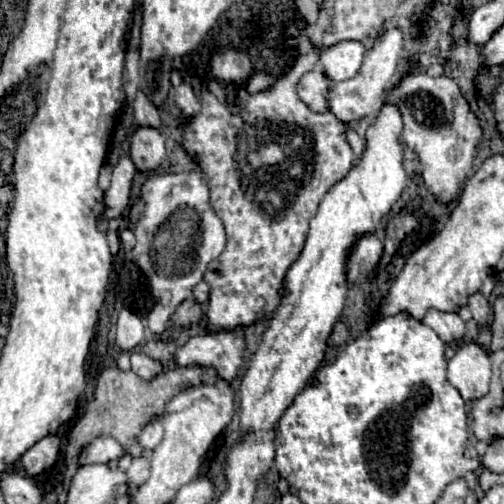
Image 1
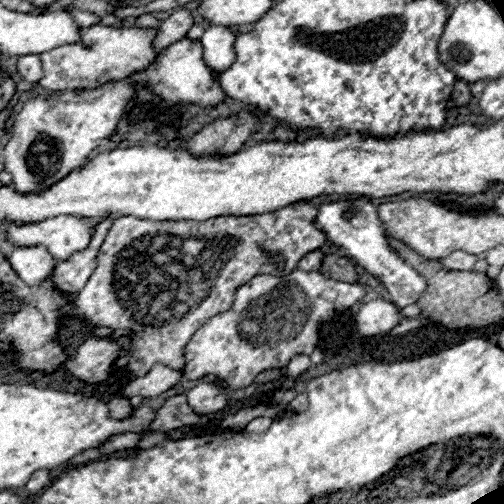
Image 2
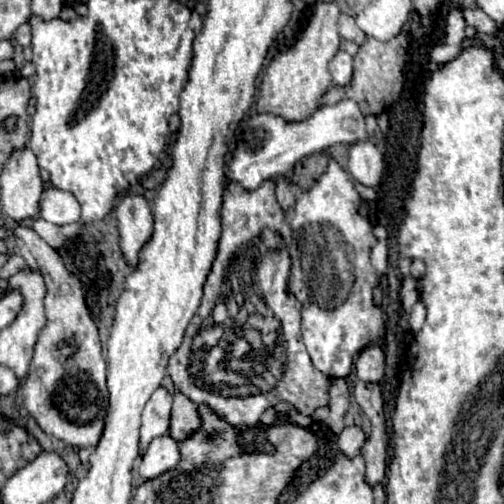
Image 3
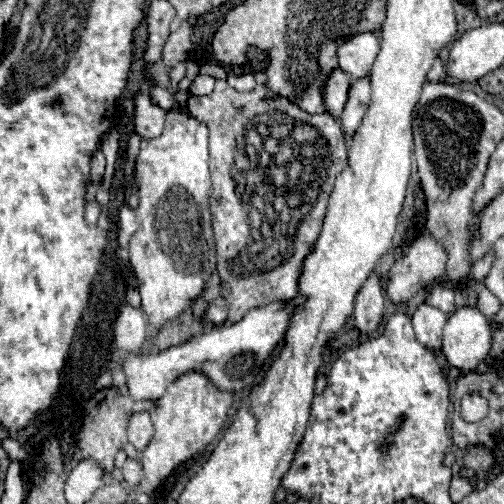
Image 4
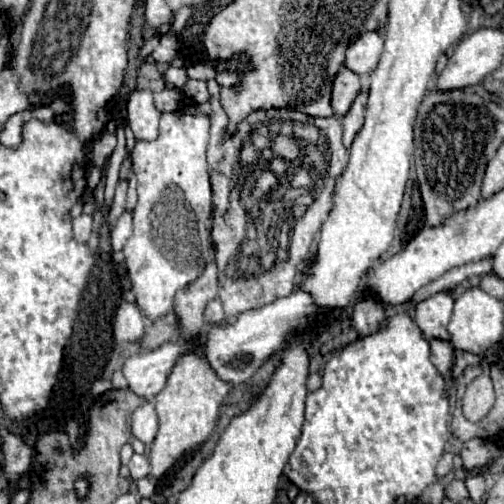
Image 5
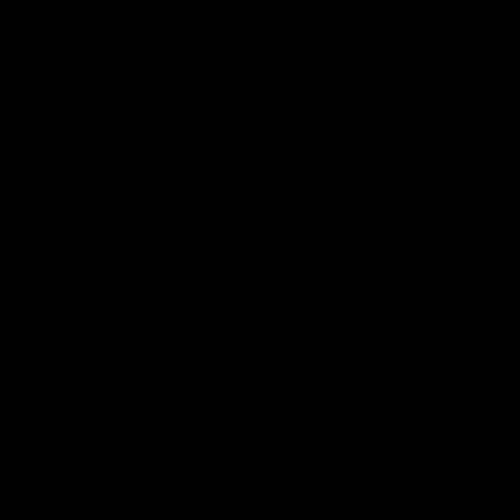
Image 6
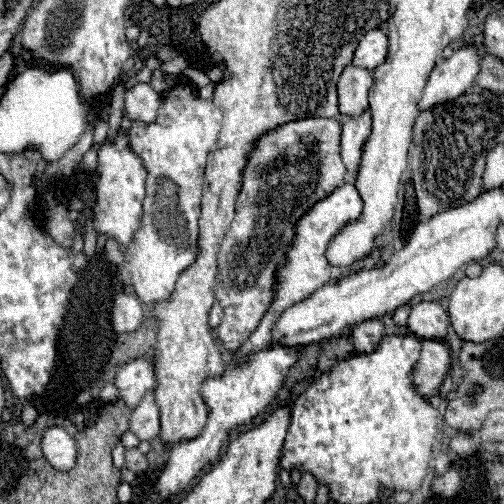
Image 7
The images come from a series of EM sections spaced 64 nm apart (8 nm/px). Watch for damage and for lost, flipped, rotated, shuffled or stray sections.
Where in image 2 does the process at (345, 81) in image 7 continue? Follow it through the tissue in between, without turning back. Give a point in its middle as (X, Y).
(70, 275)

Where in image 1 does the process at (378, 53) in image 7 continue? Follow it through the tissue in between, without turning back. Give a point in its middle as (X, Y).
(341, 61)

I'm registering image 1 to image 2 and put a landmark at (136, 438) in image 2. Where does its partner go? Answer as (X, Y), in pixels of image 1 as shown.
(137, 60)

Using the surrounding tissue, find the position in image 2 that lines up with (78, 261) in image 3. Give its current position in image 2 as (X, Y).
(170, 87)

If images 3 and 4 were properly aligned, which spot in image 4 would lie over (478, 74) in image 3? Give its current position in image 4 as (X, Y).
(5, 412)

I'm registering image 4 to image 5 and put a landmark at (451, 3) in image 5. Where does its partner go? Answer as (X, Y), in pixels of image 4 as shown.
(446, 3)

